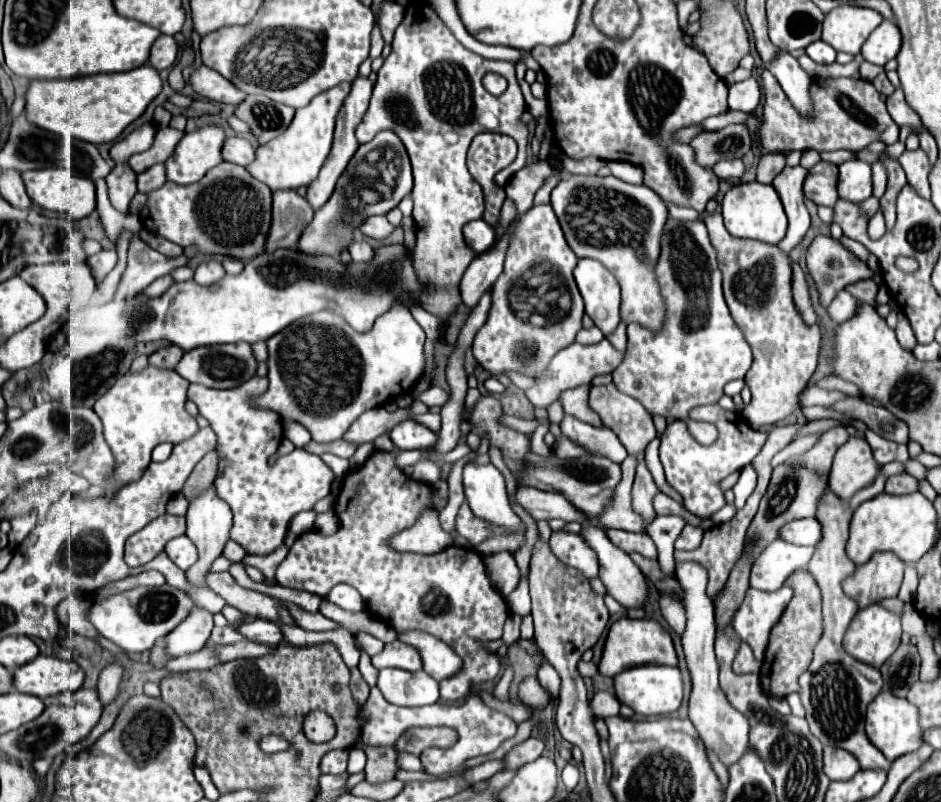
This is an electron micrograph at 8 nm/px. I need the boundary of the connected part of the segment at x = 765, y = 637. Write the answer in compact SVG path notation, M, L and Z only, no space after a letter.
M787 585L779 591L749 589L741 607L737 609L733 627L737 635L751 645L757 661L763 661L763 653L769 641L769 629L779 621L791 597L793 589Z

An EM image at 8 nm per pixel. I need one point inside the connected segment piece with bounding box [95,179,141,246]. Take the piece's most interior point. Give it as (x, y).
(115, 223)

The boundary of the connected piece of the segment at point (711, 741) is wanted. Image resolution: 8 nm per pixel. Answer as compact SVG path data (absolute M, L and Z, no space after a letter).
M677 561L675 563L675 579L679 581L679 585L683 589L683 607L687 611L687 627L681 635L681 641L683 641L685 659L687 659L689 671L691 671L691 679L693 679L693 691L691 691L691 699L689 699L689 719L693 721L705 747L713 749L725 765L733 765L735 761L739 761L739 757L743 755L743 751L749 745L749 719L731 707L731 703L727 701L727 697L719 685L719 679L717 679L719 665L715 661L715 651L713 651L713 641L715 641L714 606L711 597L707 595L709 573L697 561Z

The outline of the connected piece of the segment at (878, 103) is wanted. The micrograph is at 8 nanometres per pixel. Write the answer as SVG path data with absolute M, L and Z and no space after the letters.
M763 71L763 121L759 129L761 147L767 153L787 153L787 151L835 151L849 149L853 153L861 151L873 141L885 141L887 145L899 139L899 125L893 123L891 115L885 107L885 97L873 87L873 83L863 79L847 79L837 77L829 81L813 81L811 83L811 101L813 115L801 117L785 97L781 85L769 71Z

